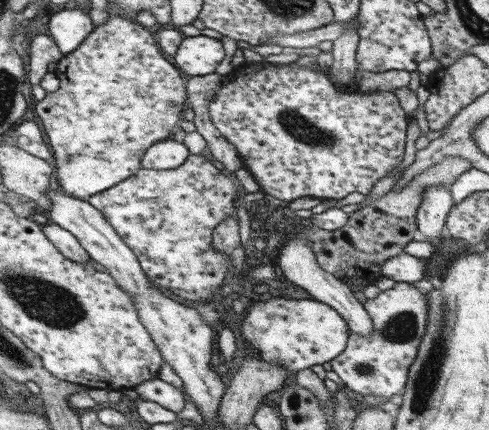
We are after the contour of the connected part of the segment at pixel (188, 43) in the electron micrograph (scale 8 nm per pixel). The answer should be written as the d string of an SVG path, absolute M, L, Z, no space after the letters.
M205 35L185 37L174 56L177 66L189 77L213 74L221 60L225 60L223 42Z

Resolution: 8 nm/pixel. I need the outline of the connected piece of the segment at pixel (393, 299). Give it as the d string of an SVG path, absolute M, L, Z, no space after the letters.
M395 283L389 290L381 291L375 298L367 299L362 307L372 319L373 330L369 336L351 333L345 352L334 358L330 365L349 389L364 395L373 394L391 401L404 389L409 365L417 356L428 322L428 298L409 283Z

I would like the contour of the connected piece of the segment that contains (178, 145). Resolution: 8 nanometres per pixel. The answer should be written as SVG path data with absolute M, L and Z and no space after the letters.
M169 138L151 146L143 157L142 167L150 170L175 170L185 165L191 155L185 144Z

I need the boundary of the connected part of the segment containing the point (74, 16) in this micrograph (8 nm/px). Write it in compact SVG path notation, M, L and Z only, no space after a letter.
M68 6L50 16L48 28L56 46L68 55L81 46L96 26L89 11Z

